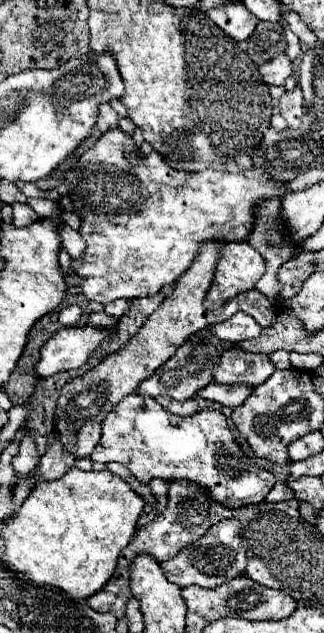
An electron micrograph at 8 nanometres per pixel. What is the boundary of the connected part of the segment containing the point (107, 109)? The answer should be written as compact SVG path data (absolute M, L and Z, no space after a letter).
M106 103L106 105L100 105L98 107L98 121L96 121L96 127L100 133L108 133L112 129L118 127L118 121L120 121L120 115Z

